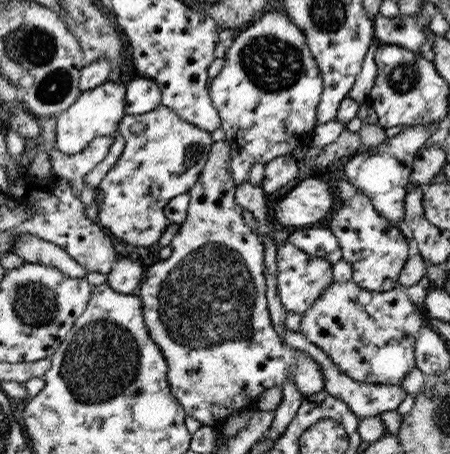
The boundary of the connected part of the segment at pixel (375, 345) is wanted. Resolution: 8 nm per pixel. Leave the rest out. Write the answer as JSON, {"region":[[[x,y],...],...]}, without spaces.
{"region":[[[352,279],[345,283],[334,280],[320,299],[301,315],[300,333],[332,358],[347,377],[363,383],[397,385],[416,367],[417,334],[421,332],[423,321],[423,313],[409,301],[401,285],[388,292],[374,292],[358,286]]]}

